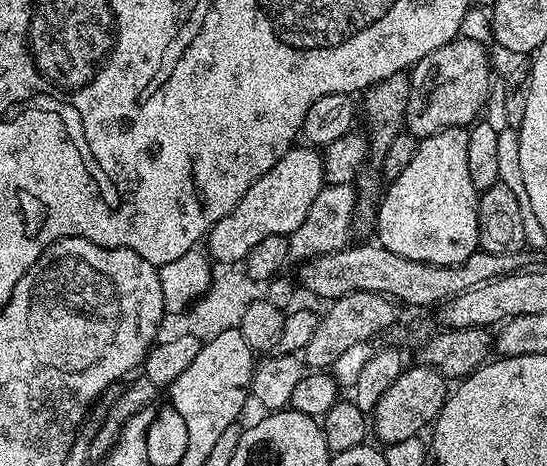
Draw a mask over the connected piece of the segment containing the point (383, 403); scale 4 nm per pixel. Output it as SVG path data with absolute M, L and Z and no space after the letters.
M405 366L401 370L394 385L382 393L378 405L370 413L371 430L381 439L381 444L389 445L419 436L423 427L424 430L431 428L448 400L450 387L444 376L439 375L435 367L415 366Z

